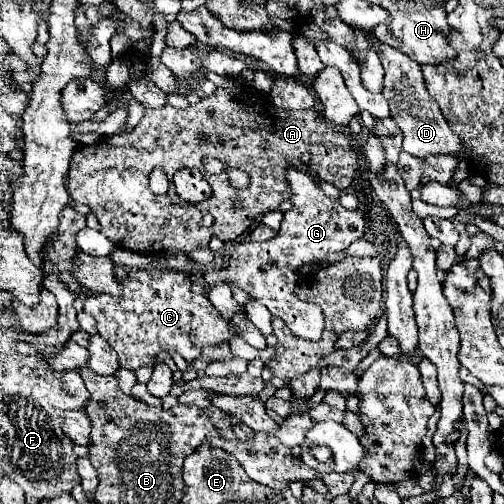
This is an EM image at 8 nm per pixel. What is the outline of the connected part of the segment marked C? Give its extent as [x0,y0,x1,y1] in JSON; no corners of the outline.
[84,267,230,369]

